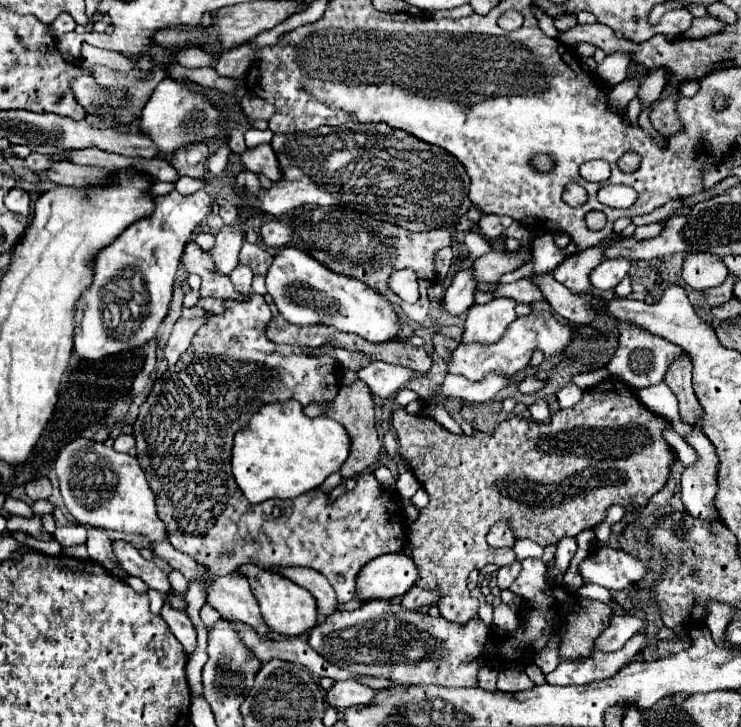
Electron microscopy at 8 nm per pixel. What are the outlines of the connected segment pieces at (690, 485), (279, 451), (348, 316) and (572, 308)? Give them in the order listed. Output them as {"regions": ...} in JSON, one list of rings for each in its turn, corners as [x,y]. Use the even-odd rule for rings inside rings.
{"regions":[[[[695,428],[695,432],[687,438],[687,444],[691,444],[697,450],[699,464],[695,468],[687,468],[681,478],[681,498],[685,510],[693,518],[705,522],[717,522],[719,510],[715,506],[715,494],[717,494],[719,458],[715,446],[699,428]]],[[[297,400],[275,402],[261,408],[247,428],[235,434],[233,476],[253,504],[269,498],[293,500],[317,488],[329,474],[339,472],[351,452],[347,428],[333,418],[309,418]]],[[[285,246],[267,270],[267,294],[273,298],[279,314],[289,324],[325,324],[339,332],[353,332],[369,342],[393,340],[399,332],[401,320],[393,310],[393,304],[375,288],[363,284],[357,278],[337,274],[311,258],[305,250]]],[[[549,272],[541,274],[541,276],[535,276],[533,280],[541,288],[545,300],[551,304],[551,308],[559,316],[563,316],[563,318],[567,318],[567,320],[571,320],[575,324],[587,324],[597,316],[589,308],[589,298],[571,294],[563,284],[553,280],[553,276]]]]}

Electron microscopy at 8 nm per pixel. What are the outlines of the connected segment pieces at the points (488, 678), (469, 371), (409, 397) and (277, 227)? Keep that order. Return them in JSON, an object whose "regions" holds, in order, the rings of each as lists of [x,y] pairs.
{"regions":[[[[483,668],[483,672],[479,674],[479,688],[497,692],[497,668]]],[[[533,310],[529,316],[517,318],[515,322],[511,322],[507,332],[503,334],[503,340],[499,340],[499,344],[495,344],[495,348],[467,348],[467,344],[463,344],[463,346],[459,344],[455,350],[449,350],[451,358],[447,362],[447,374],[465,376],[471,382],[483,380],[489,372],[503,374],[503,376],[515,374],[517,370],[523,370],[529,364],[531,354],[537,348],[543,350],[543,354],[547,358],[563,352],[571,344],[571,334],[573,334],[573,328],[557,322],[551,312]]],[[[402,389],[396,395],[394,399],[394,404],[391,409],[391,413],[394,412],[397,408],[406,407],[410,402],[416,401],[420,396],[413,390]]],[[[267,222],[261,226],[261,238],[267,246],[283,246],[293,238],[293,228],[287,222]]]]}

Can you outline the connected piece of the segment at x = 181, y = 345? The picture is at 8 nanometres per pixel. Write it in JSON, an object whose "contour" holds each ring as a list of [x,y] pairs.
{"contour":[[[205,316],[195,318],[195,320],[179,320],[163,348],[163,358],[167,360],[167,366],[173,368],[175,362],[179,360],[179,356],[189,348],[189,342],[193,338],[193,334],[199,330],[199,324],[203,324]]]}

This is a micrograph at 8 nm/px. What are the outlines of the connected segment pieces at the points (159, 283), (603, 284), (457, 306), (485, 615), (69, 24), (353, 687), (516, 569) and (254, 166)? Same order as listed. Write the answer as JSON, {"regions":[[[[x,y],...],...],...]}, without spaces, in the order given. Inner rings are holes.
{"regions":[[[[173,190],[165,196],[157,196],[155,212],[149,216],[149,220],[139,220],[131,224],[131,228],[127,228],[127,232],[123,232],[123,236],[119,236],[115,244],[109,244],[107,248],[103,248],[103,252],[99,252],[93,286],[91,290],[85,292],[83,302],[79,302],[79,308],[77,308],[75,352],[79,358],[99,362],[117,352],[139,348],[157,334],[157,328],[161,326],[171,302],[171,290],[173,290],[183,248],[191,238],[191,232],[197,228],[197,224],[211,212],[213,198],[205,190],[202,191],[191,196],[183,196],[177,190]]],[[[605,258],[593,272],[591,272],[591,284],[597,290],[611,290],[615,288],[627,274],[631,262],[629,260],[617,260],[617,258]]],[[[467,268],[467,272],[459,270],[451,286],[445,290],[445,300],[443,300],[445,310],[453,316],[469,310],[475,304],[475,292],[477,292],[475,270],[473,268]]],[[[479,596],[479,604],[481,604],[479,606],[479,618],[491,626],[491,622],[493,622],[493,604],[489,604],[485,600],[485,596]]],[[[67,12],[59,14],[59,16],[55,18],[55,22],[51,24],[53,36],[61,36],[63,32],[71,32],[71,30],[75,30],[75,20],[73,20],[73,16],[69,16]]],[[[343,680],[343,682],[335,682],[333,688],[327,692],[327,702],[335,708],[345,710],[357,704],[371,704],[375,694],[377,694],[375,688],[367,688],[357,680]]],[[[515,560],[509,566],[501,566],[497,570],[497,584],[499,584],[499,588],[509,588],[519,572],[521,572],[521,562],[519,560]]],[[[259,144],[255,148],[249,148],[245,154],[241,154],[241,162],[245,164],[247,170],[251,170],[255,174],[263,174],[271,182],[283,180],[279,160],[277,160],[277,156],[269,144]]]]}

